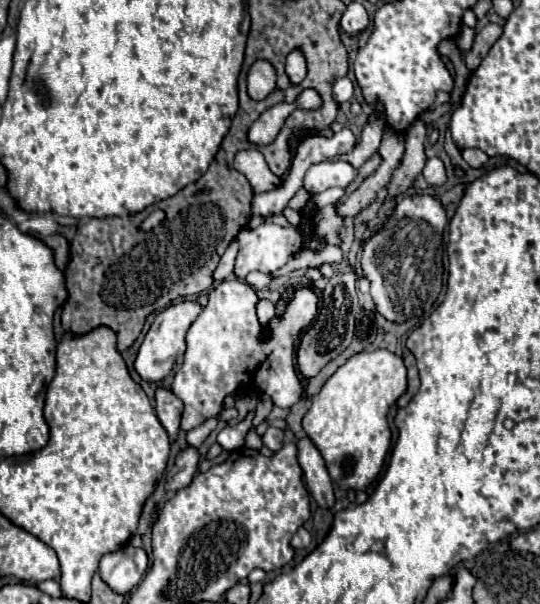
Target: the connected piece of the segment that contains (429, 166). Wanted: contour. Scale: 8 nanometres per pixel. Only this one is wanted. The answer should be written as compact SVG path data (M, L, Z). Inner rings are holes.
M429 158L425 162L425 168L423 168L423 176L425 180L431 184L431 186L443 186L445 184L445 166L439 158Z

